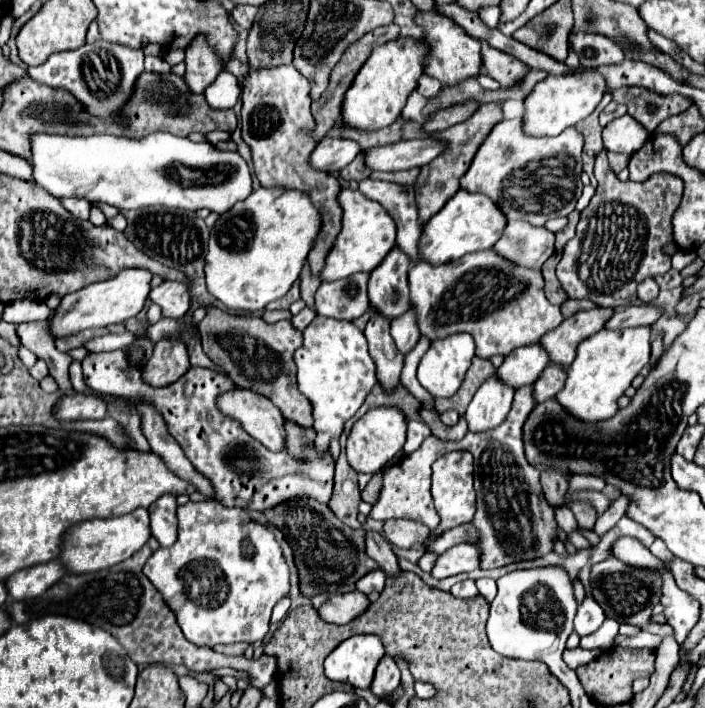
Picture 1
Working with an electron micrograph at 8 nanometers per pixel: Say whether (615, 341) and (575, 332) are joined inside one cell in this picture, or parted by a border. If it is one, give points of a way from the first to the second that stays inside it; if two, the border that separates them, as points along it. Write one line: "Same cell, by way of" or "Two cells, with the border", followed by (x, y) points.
Two cells, with the border (566, 369), (575, 360), (579, 344), (585, 338), (590, 338), (599, 330), (604, 329)

